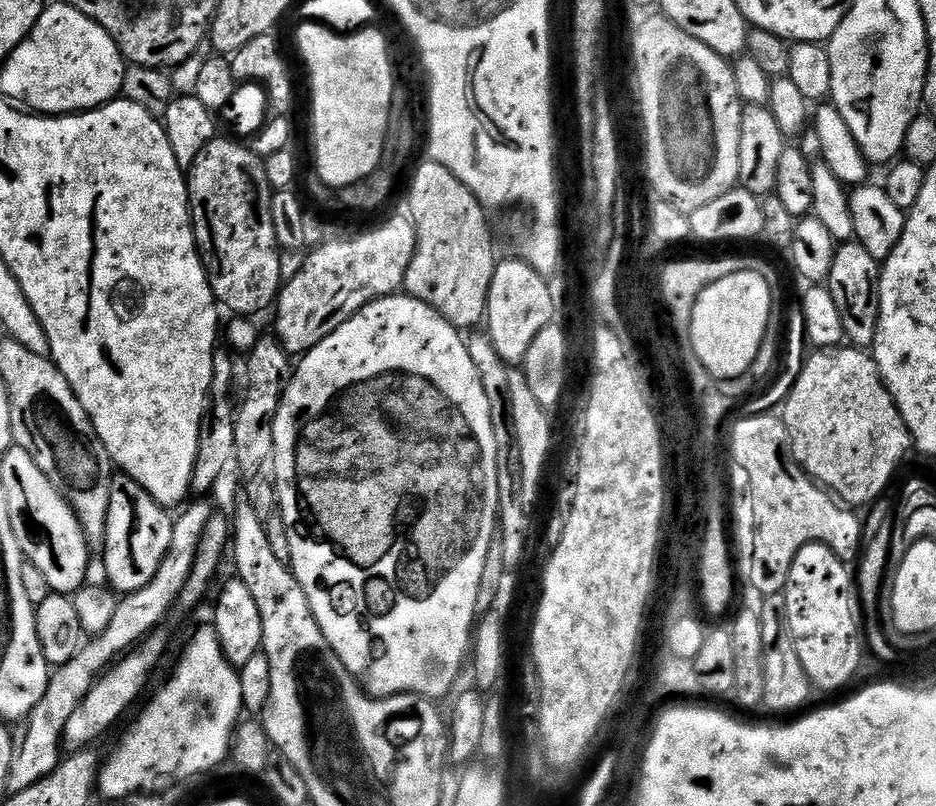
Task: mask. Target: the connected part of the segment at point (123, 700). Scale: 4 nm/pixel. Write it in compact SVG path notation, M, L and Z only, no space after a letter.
M157 630L144 637L139 644L123 653L93 683L92 689L78 702L74 714L66 722L62 737L62 748L65 753L81 752L84 748L92 748L95 740L100 739L128 710L136 698L143 692L148 682L148 675L155 670L168 648L168 636L163 630Z

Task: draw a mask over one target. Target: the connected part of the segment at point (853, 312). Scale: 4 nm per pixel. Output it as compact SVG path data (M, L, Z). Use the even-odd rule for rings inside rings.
M844 242L836 249L826 281L834 306L838 306L838 314L842 314L845 337L855 347L865 350L871 349L876 340L876 323L880 313L880 269L881 265L864 244Z

